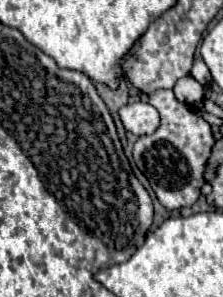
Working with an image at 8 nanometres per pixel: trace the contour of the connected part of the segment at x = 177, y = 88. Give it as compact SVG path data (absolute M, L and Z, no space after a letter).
M187 74L187 76L177 80L177 84L173 86L173 94L179 102L193 104L193 102L199 102L203 98L203 86L191 74Z

